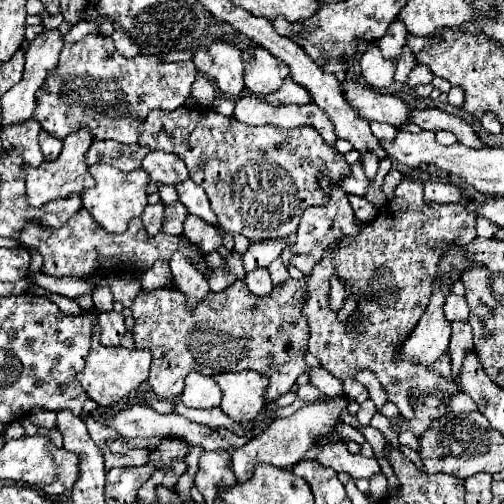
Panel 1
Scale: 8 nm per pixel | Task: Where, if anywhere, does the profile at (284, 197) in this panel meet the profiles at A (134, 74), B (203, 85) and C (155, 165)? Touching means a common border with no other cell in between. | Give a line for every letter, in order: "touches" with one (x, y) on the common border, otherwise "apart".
A: touches (149, 113)
B: touches (204, 105)
C: touches (175, 155)

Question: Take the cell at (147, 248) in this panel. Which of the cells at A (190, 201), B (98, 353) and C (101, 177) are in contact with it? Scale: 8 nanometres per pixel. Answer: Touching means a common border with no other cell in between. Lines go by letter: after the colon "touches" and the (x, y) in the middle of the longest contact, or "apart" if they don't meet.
A: apart
B: apart
C: touches (102, 227)

